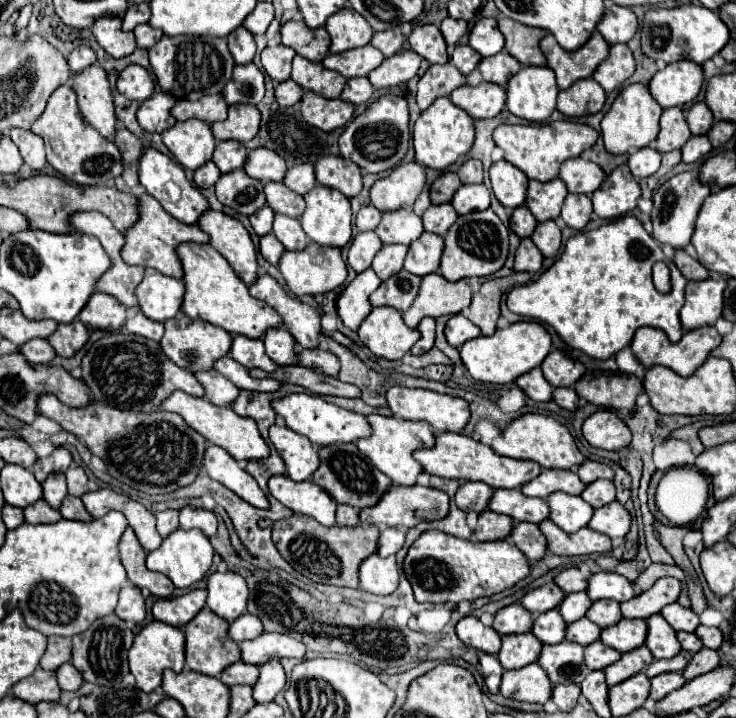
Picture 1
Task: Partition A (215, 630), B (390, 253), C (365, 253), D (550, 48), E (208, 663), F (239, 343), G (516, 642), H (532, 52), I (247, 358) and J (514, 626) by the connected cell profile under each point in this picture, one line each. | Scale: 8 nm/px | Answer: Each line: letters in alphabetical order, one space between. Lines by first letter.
A E
B
C
D
F I
G
H
J

